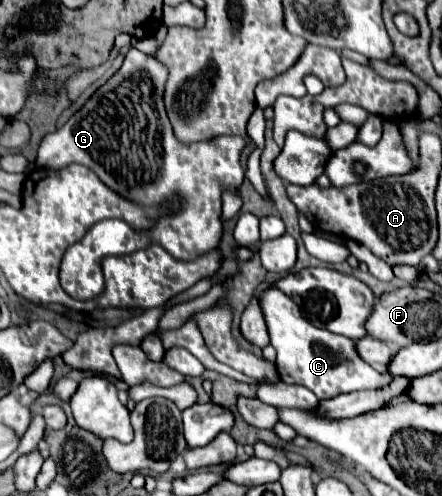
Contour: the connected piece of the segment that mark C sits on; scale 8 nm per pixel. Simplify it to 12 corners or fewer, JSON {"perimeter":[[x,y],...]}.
{"perimeter":[[282,290],[260,296],[278,376],[320,400],[376,390],[346,336],[310,324]]}

